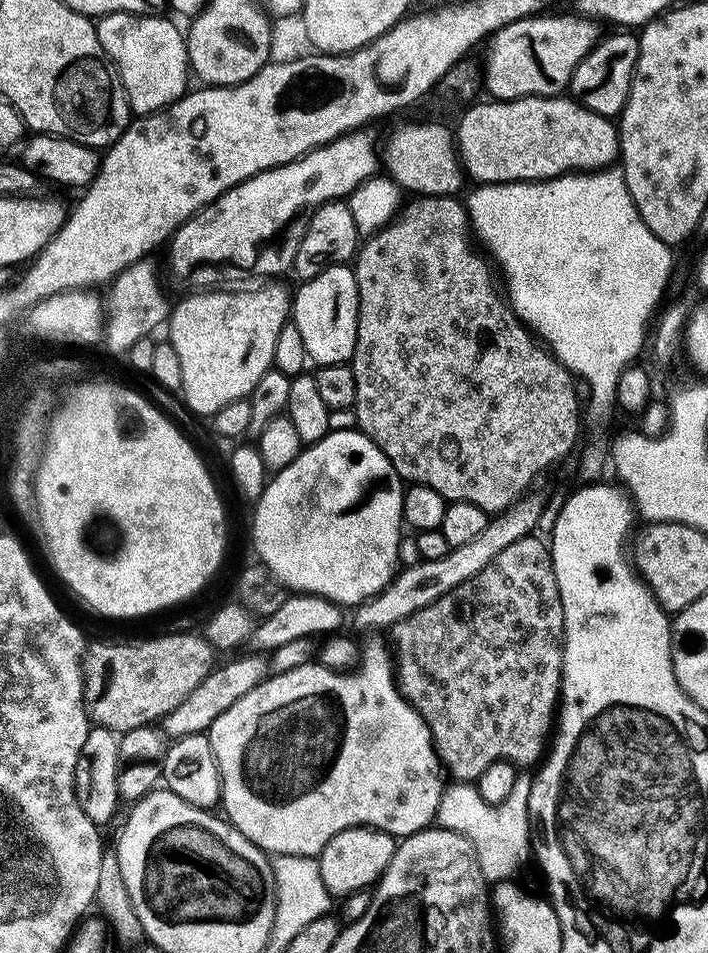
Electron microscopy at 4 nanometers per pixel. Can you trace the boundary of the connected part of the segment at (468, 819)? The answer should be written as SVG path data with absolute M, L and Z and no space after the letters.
M520 774L516 777L514 794L502 805L488 804L479 787L453 783L445 791L438 817L439 827L462 834L474 846L482 870L492 882L512 882L534 860L534 824L528 814L533 777Z

